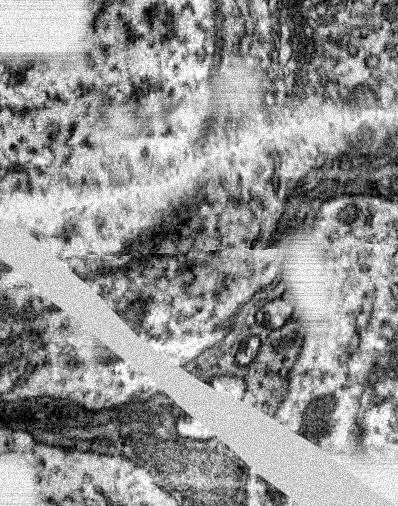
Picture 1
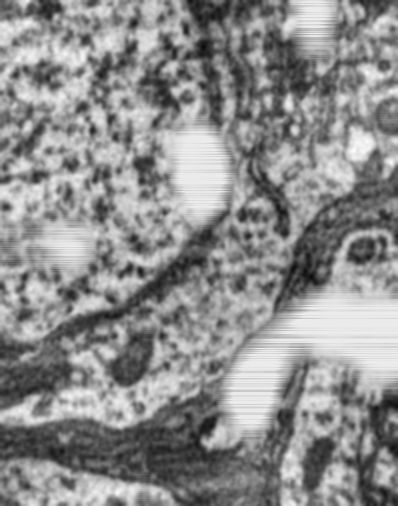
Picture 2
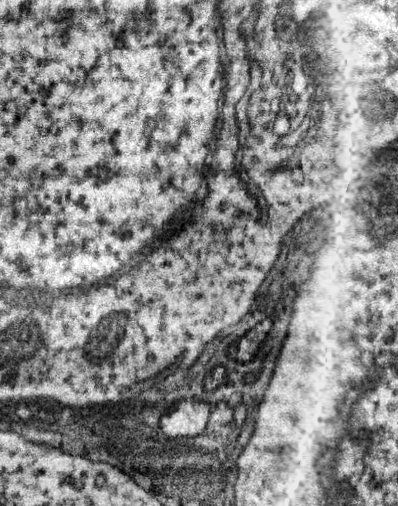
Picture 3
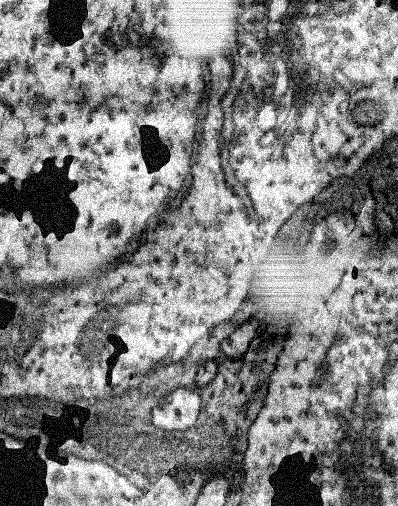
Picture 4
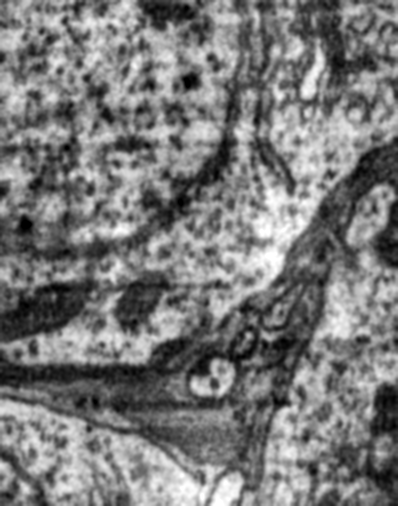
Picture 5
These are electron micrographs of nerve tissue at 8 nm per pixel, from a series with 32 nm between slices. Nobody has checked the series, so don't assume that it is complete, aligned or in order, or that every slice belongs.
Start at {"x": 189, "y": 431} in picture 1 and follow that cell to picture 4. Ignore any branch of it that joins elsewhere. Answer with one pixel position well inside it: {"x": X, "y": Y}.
{"x": 178, "y": 413}

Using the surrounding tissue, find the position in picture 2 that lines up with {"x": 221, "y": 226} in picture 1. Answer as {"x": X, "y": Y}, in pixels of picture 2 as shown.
{"x": 235, "y": 271}

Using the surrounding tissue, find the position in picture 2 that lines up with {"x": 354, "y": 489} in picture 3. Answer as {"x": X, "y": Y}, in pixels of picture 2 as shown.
{"x": 397, "y": 500}

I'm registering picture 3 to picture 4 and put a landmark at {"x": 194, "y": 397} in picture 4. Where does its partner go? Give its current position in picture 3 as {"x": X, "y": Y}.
{"x": 203, "y": 400}

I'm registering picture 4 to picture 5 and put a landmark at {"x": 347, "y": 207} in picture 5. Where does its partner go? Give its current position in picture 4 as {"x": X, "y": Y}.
{"x": 308, "y": 233}

